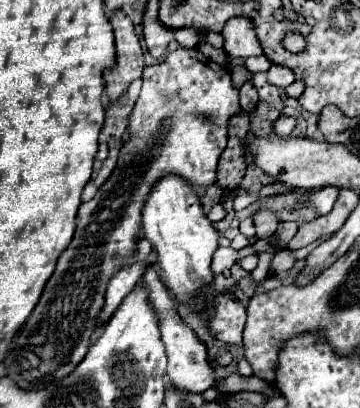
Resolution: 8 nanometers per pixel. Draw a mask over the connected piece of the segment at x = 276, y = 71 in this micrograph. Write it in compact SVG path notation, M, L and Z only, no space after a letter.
M272 65L272 67L268 69L268 81L270 81L272 85L284 89L284 87L288 87L288 85L294 83L294 73L292 73L292 69L288 69L288 67Z

